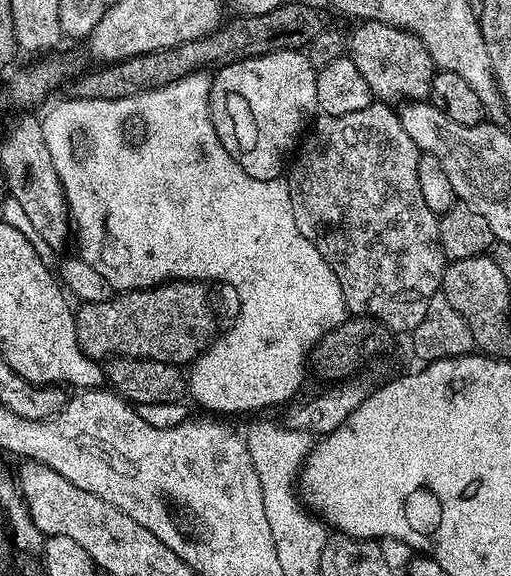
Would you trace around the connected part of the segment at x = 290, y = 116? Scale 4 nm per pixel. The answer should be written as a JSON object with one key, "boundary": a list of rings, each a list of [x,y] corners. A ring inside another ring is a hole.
{"boundary":[[[298,49],[217,68],[210,84],[210,116],[226,152],[248,172],[281,172],[282,155],[295,150],[308,120],[318,111],[317,80],[318,71],[310,64],[309,54]]]}

